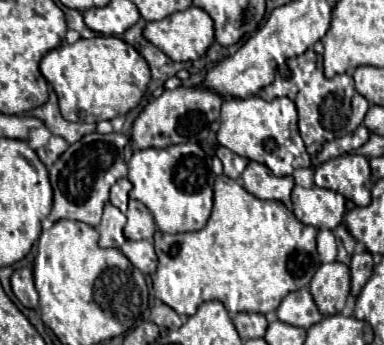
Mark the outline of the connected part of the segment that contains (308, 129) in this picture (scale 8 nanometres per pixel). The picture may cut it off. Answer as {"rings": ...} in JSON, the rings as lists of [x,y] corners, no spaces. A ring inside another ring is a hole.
{"rings":[[[307,49],[303,55],[293,57],[281,67],[275,75],[275,81],[267,85],[259,97],[265,101],[273,101],[277,97],[289,97],[297,111],[299,111],[299,133],[303,137],[303,143],[307,147],[307,153],[313,157],[317,151],[321,151],[323,143],[343,137],[359,127],[359,117],[355,113],[353,99],[357,95],[353,79],[349,75],[335,75],[333,79],[327,79],[323,75],[323,59],[313,49]]]}

